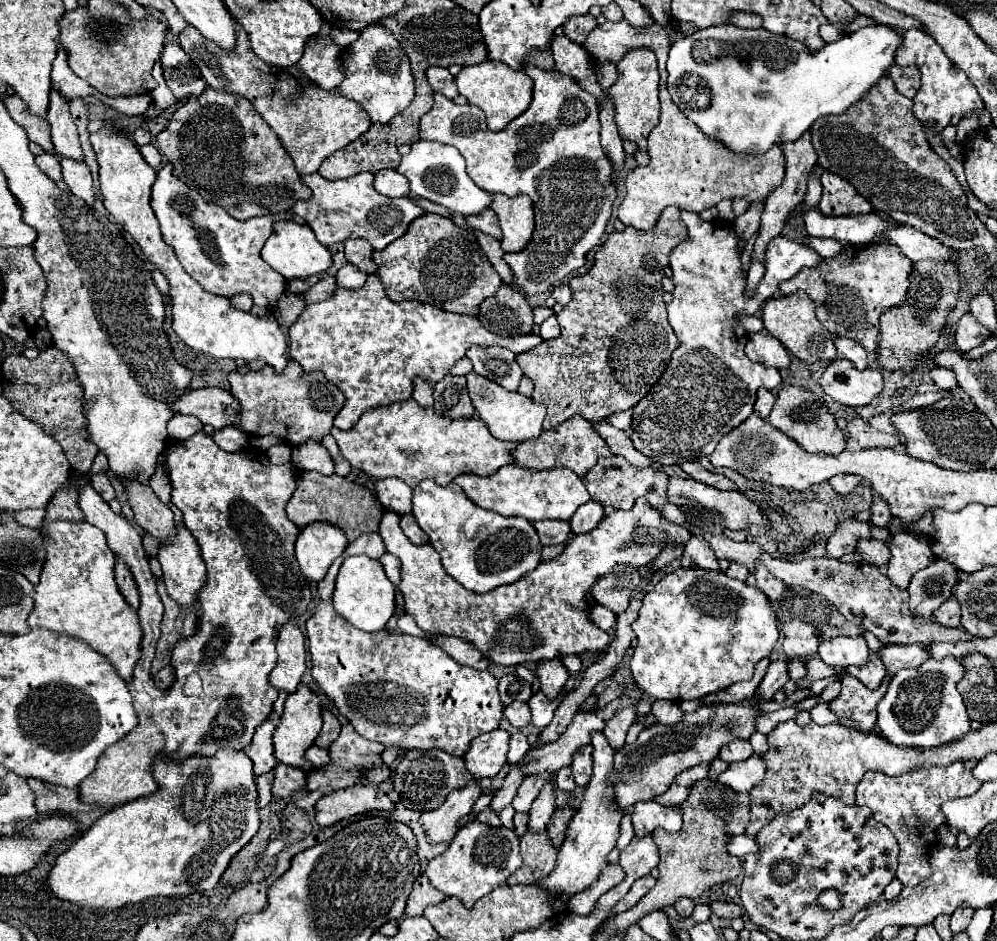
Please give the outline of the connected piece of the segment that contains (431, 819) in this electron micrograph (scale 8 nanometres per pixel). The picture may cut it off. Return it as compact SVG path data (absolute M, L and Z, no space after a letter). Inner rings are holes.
M472 781L466 787L456 789L454 793L448 793L446 801L438 809L422 813L422 825L430 835L430 841L432 843L452 841L458 829L456 827L458 819L472 811L472 805L480 795L482 795L482 787L478 785L478 781Z

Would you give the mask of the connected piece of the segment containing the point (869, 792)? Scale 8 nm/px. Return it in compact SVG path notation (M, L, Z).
M960 761L948 767L930 767L930 769L916 769L908 771L898 777L888 777L878 771L870 771L864 775L856 789L856 803L866 805L872 809L876 821L884 823L898 839L900 845L900 859L896 877L902 881L904 887L918 885L922 879L930 875L928 865L928 849L936 843L934 831L946 823L942 817L940 805L948 799L970 797L980 789L980 781L964 769Z

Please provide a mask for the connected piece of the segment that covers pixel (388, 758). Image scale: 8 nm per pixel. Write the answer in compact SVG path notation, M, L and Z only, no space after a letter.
M388 747L384 753L382 753L382 761L388 765L388 767L394 767L394 761L398 759L398 757L402 757L404 753L406 753L408 749L398 749L398 747Z

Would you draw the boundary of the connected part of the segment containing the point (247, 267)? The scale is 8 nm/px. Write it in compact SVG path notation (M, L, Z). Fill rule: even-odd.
M170 163L160 167L156 183L152 185L152 209L160 221L164 241L176 251L176 257L186 273L206 291L222 297L248 293L258 307L266 309L272 309L286 293L286 279L262 261L260 249L270 237L272 223L278 219L290 219L290 213L238 221L220 205L206 203L198 197L198 193L190 191L190 187L172 175Z

